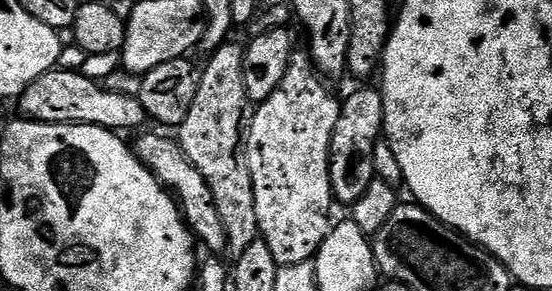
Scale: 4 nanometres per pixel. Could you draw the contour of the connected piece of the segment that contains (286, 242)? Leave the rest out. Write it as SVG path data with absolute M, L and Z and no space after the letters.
M292 54L291 64L285 69L285 77L281 77L277 89L273 89L270 97L254 108L251 126L245 136L245 158L253 177L259 234L269 245L269 253L273 253L280 267L312 262L333 228L329 165L331 138L341 103L338 98L335 100L334 93L327 88L328 80L315 68L310 54L302 54Z

